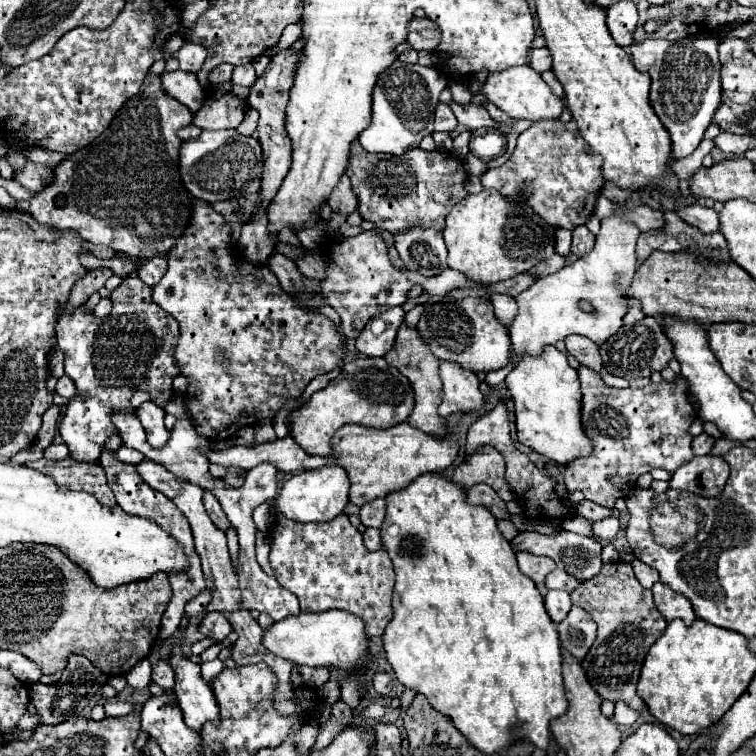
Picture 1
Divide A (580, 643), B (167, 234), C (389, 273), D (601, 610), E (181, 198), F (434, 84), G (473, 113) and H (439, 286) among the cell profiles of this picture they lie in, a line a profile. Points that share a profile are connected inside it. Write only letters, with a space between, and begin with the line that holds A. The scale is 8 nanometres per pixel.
A
B E
C H
D
F
G

